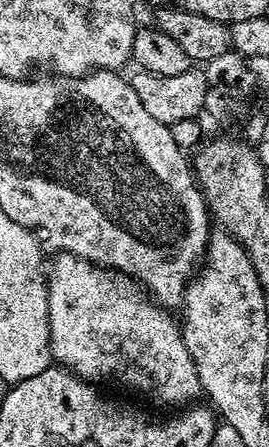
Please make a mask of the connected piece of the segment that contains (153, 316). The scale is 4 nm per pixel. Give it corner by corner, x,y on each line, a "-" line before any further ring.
59,252
57,256
50,265
50,277
48,273
45,278
51,358
84,381
123,385
162,405
186,407
197,402
194,400
204,393
200,375
186,346
183,326
174,322
170,314
173,312
151,300
147,290
125,273
96,265
71,253

